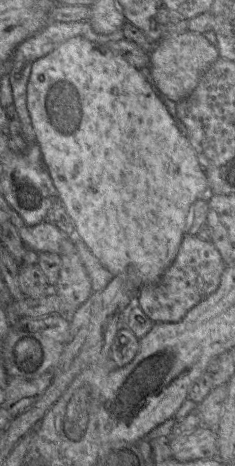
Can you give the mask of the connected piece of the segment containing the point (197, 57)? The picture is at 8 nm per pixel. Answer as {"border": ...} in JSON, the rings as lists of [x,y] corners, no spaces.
{"border":[[[184,33],[162,38],[150,52],[149,69],[159,92],[178,103],[188,97],[197,87],[201,77],[219,58],[217,47],[201,33]]]}

